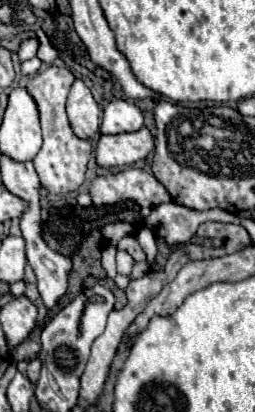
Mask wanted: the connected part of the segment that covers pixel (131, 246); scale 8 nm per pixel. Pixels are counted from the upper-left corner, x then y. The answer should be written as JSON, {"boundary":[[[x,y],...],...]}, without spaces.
{"boundary":[[[126,235],[126,237],[122,237],[122,241],[118,241],[116,249],[122,249],[122,251],[130,253],[130,255],[134,257],[134,261],[144,261],[144,259],[146,259],[146,253],[142,251],[142,247],[140,247],[140,243],[136,241],[134,235]]]}

